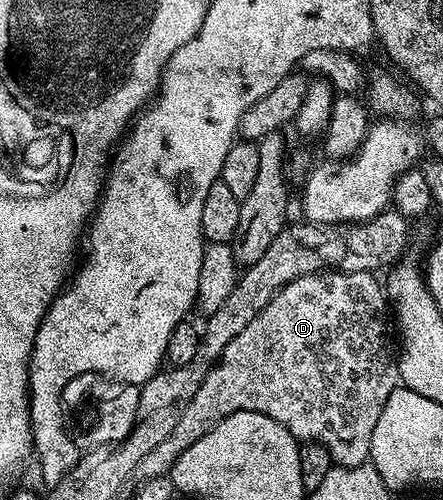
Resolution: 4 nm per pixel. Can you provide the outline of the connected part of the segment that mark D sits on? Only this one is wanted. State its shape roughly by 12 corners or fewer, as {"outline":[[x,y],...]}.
{"outline":[[374,272],[291,281],[136,478],[240,411],[362,466],[399,385]]}

